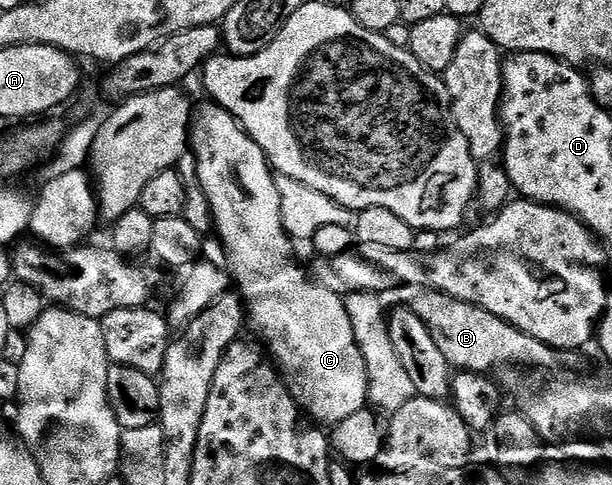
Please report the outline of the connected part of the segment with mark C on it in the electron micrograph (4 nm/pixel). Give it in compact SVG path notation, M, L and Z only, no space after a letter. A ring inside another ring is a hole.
M207 102L200 112L198 109L189 144L197 161L197 184L207 196L213 228L218 240L223 243L227 267L233 277L234 287L238 295L242 296L249 313L250 327L252 324L259 331L260 338L267 343L266 351L273 357L287 389L304 413L323 426L345 422L349 414L357 414L357 410L369 404L365 358L361 358L357 338L353 338L353 326L349 322L344 297L320 284L318 279L311 277L310 280L306 270L299 268L295 261L296 245L282 222L277 176L268 164L267 156L239 125L238 120L214 102Z

